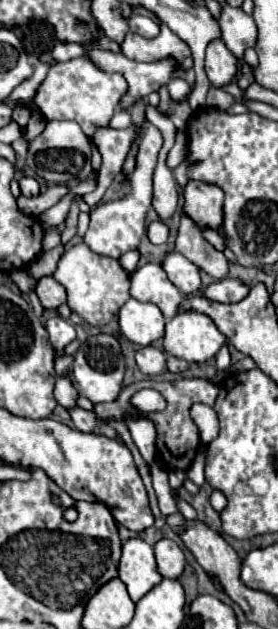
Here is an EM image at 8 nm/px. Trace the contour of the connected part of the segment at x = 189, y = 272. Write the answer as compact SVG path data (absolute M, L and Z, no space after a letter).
M176 251L166 253L166 257L162 259L162 269L166 271L168 279L178 287L178 291L182 295L196 293L202 285L198 267L192 261L188 261L184 255L176 253Z

